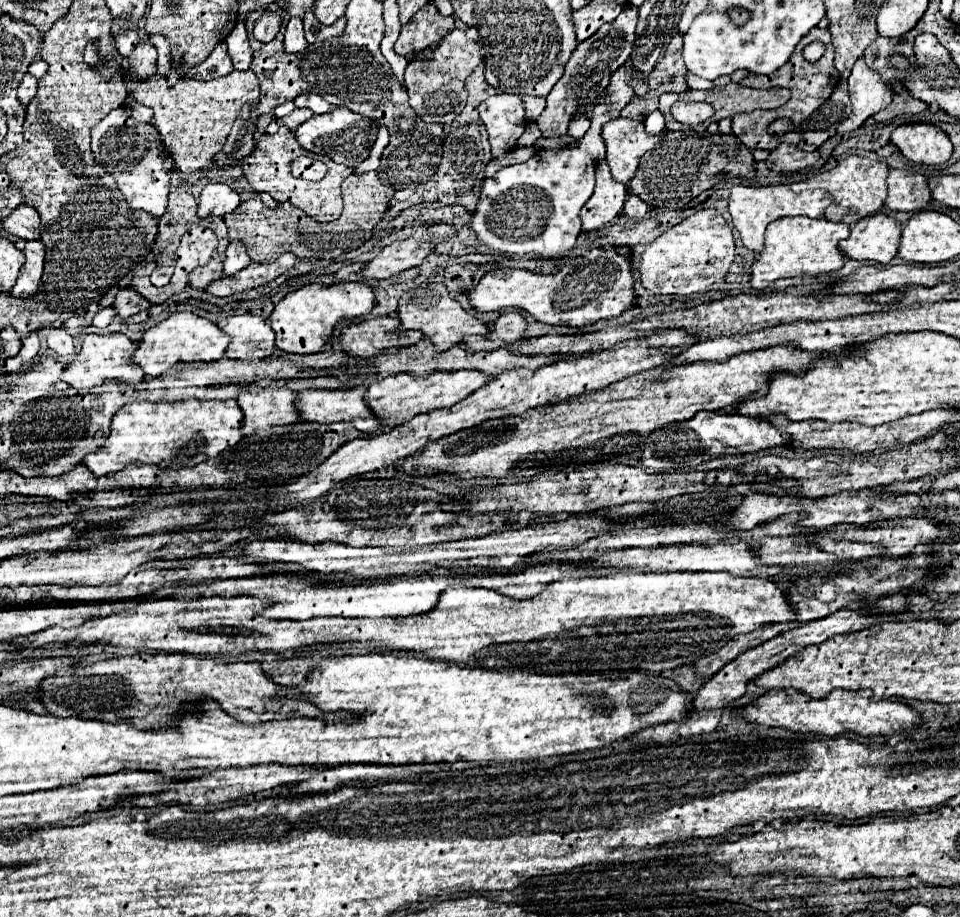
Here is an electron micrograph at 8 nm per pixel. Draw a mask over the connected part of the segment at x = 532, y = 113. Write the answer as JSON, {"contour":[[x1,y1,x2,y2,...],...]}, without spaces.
{"contour":[[524,95,522,99,524,99,524,105,526,105,526,119,536,121,536,117,544,111,546,101,542,97,530,97,530,95]]}

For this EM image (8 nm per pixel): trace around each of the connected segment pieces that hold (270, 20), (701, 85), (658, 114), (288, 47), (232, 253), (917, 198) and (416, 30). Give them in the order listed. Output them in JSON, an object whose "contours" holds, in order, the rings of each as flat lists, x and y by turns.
{"contours":[[[264,15,264,17,260,17,256,21,256,25,254,25,254,37,264,41,264,43,272,41,278,35,278,31,280,31,280,23,282,23,282,19,278,15]],[[688,72,686,75,686,81,691,89,708,90,714,87,712,81,698,77,697,75,694,75,693,73,690,72]],[[654,111,654,113,644,121,644,125,646,125,646,131,650,131,652,135,660,133,660,131,664,129,664,113,662,113,662,111]],[[292,17,286,25,286,35,284,35,284,51,288,53,298,53,308,47,308,41,304,39,304,29,302,29,302,19]],[[230,243,226,249,226,259,224,259,224,275,234,275,240,269,248,267,252,259,246,255,246,249,242,243]],[[892,169,888,175,886,207,892,211,922,211,932,201,928,181,920,173]],[[430,1,420,11,416,11,416,15,410,19,408,25,402,27,394,51,400,57,418,59,420,53,436,47,440,39,444,39,444,35,448,35,448,31,452,29,454,17,440,15,434,1]]]}

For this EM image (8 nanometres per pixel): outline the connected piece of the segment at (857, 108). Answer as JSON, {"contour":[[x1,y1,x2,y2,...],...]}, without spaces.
{"contour":[[862,57,854,63,854,69,848,77,848,85,850,85,852,113,838,125,838,133,858,129,868,117,882,111,892,101,892,91,886,87,884,79,874,71,870,71]]}

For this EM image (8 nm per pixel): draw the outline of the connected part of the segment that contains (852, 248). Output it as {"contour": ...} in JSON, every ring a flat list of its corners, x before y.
{"contour":[[874,213,852,225,850,237,840,241,840,251,848,259,890,263,898,253,902,227,884,213]]}

